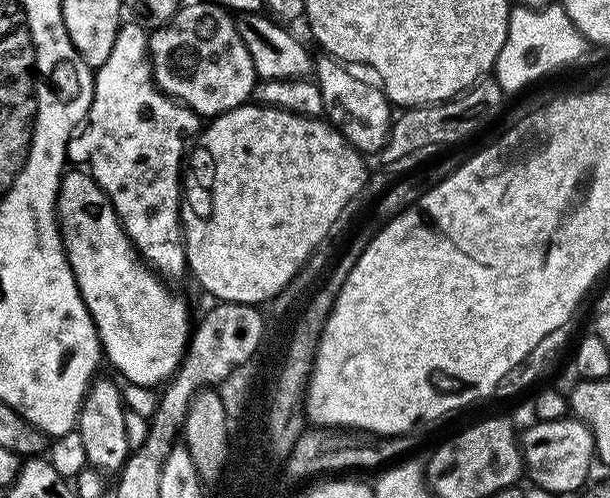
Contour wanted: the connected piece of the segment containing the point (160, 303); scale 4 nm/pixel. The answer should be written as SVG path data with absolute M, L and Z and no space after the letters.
M67 170L58 187L58 229L62 232L62 249L76 277L88 313L94 318L98 341L102 345L105 362L111 363L124 378L138 387L165 384L180 367L187 344L191 339L192 321L186 303L173 295L167 284L148 266L138 250L131 245L125 229L118 219L110 198L98 188L93 175L82 171Z

